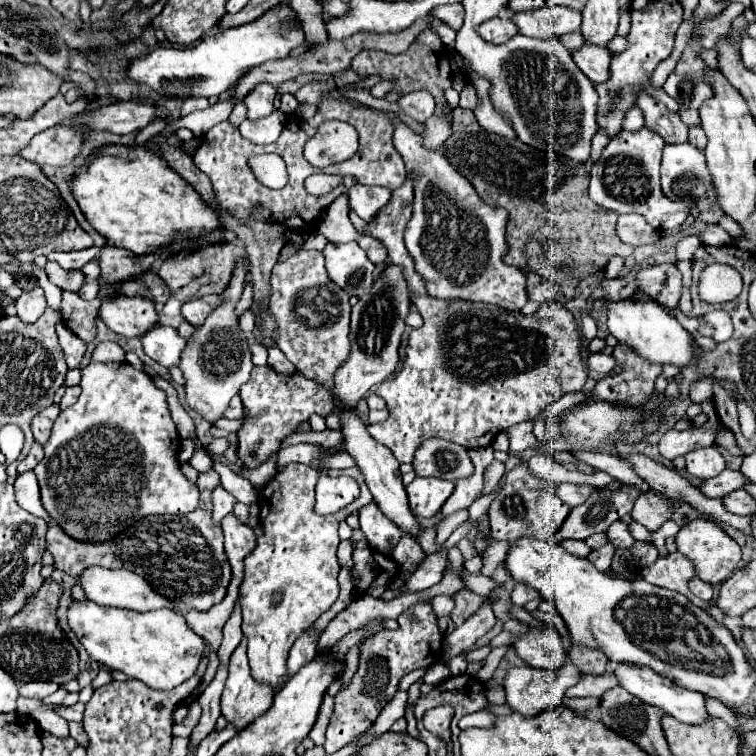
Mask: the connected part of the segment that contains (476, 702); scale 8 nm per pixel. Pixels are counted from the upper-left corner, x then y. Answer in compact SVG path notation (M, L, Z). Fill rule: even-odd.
M459 675L459 677L449 677L447 681L439 683L429 695L419 697L415 705L415 717L417 717L417 729L423 733L423 713L437 707L437 705L453 705L455 715L451 721L451 731L453 735L459 733L457 721L461 715L481 711L487 705L487 699L483 695L485 687L479 679L471 675Z

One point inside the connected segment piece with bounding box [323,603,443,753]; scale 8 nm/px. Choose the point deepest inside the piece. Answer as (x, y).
(385, 657)

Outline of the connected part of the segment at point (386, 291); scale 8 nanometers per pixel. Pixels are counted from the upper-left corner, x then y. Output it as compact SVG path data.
M387 265L367 295L363 295L351 313L351 353L349 359L335 371L333 393L345 407L357 407L357 401L373 387L383 383L399 367L401 335L405 331L405 317L409 315L409 283L401 267Z

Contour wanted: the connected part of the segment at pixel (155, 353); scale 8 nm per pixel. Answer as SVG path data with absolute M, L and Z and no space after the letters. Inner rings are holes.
M157 323L141 337L145 353L163 367L171 367L179 363L181 351L185 347L185 339L177 333L175 327Z

